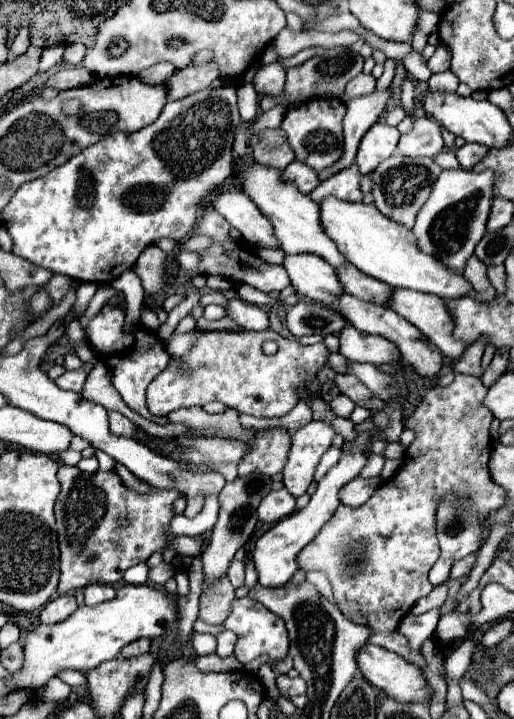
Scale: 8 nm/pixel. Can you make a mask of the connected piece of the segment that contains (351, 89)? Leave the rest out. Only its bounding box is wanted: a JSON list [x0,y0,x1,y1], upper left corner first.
[343,74,375,100]

